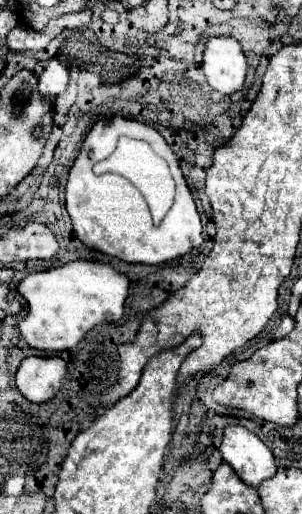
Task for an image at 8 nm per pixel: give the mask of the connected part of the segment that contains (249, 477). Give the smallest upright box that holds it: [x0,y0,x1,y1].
[220,427,276,489]

